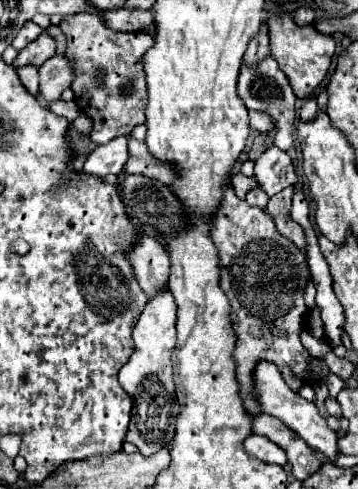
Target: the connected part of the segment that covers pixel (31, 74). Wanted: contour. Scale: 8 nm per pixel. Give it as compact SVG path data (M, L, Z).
M18 67L16 73L18 73L22 85L24 85L32 95L38 97L38 69L36 69L36 67Z

